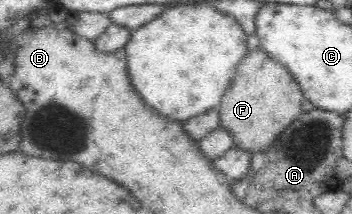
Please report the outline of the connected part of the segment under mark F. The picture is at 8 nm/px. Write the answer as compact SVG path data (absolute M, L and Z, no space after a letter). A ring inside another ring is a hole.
M261 47L248 49L243 59L240 59L236 72L224 91L223 99L219 106L219 126L233 134L234 147L253 153L255 150L265 151L277 139L277 136L302 114L303 92L297 85L297 80L289 70L273 60Z

